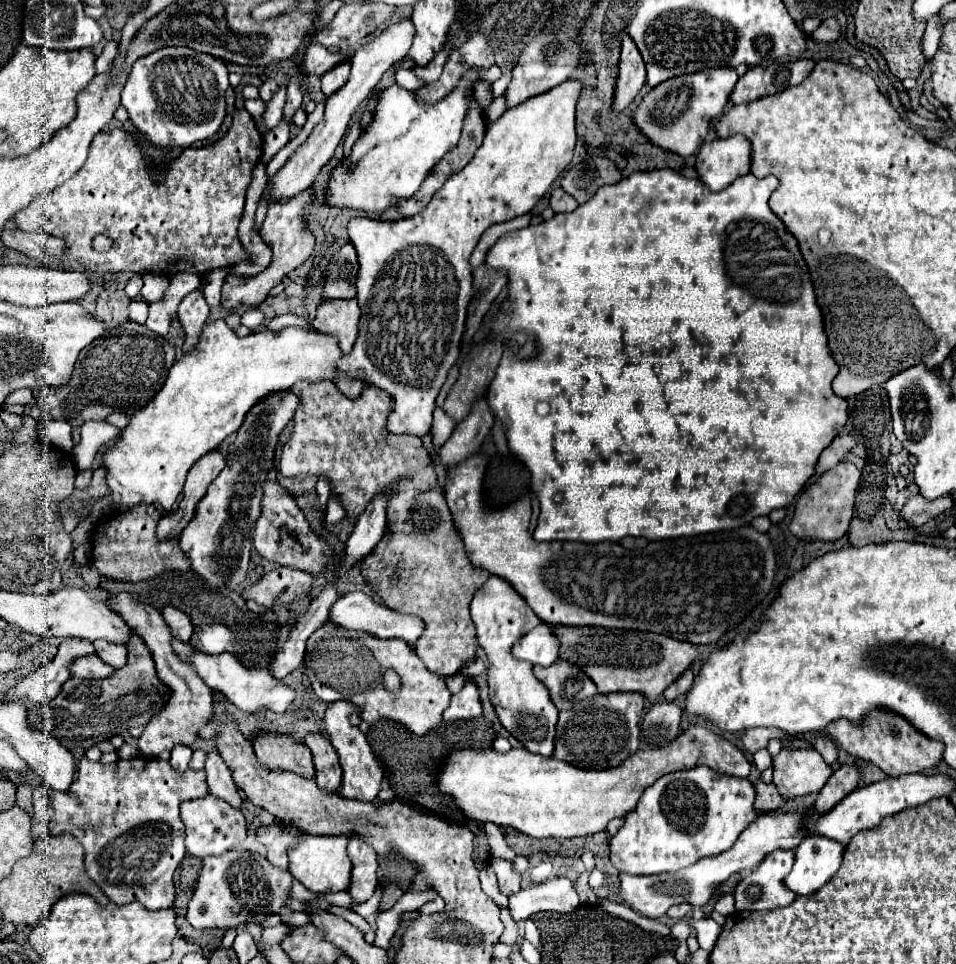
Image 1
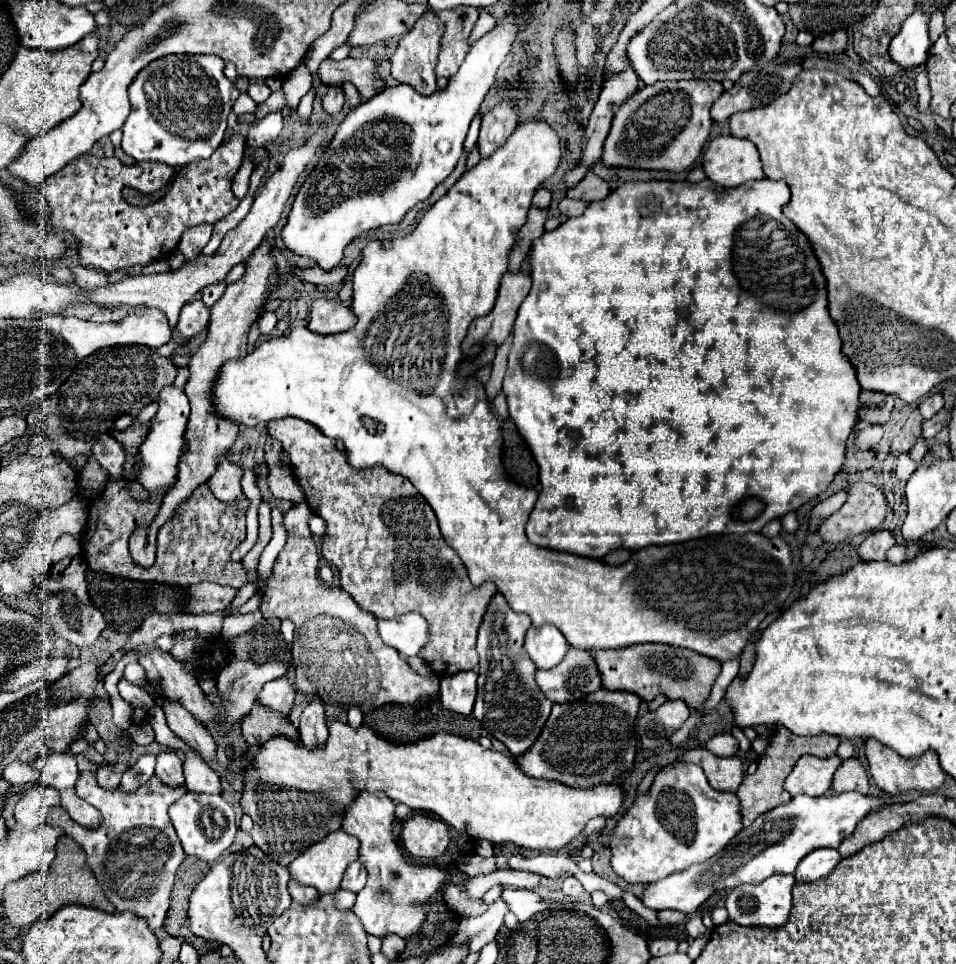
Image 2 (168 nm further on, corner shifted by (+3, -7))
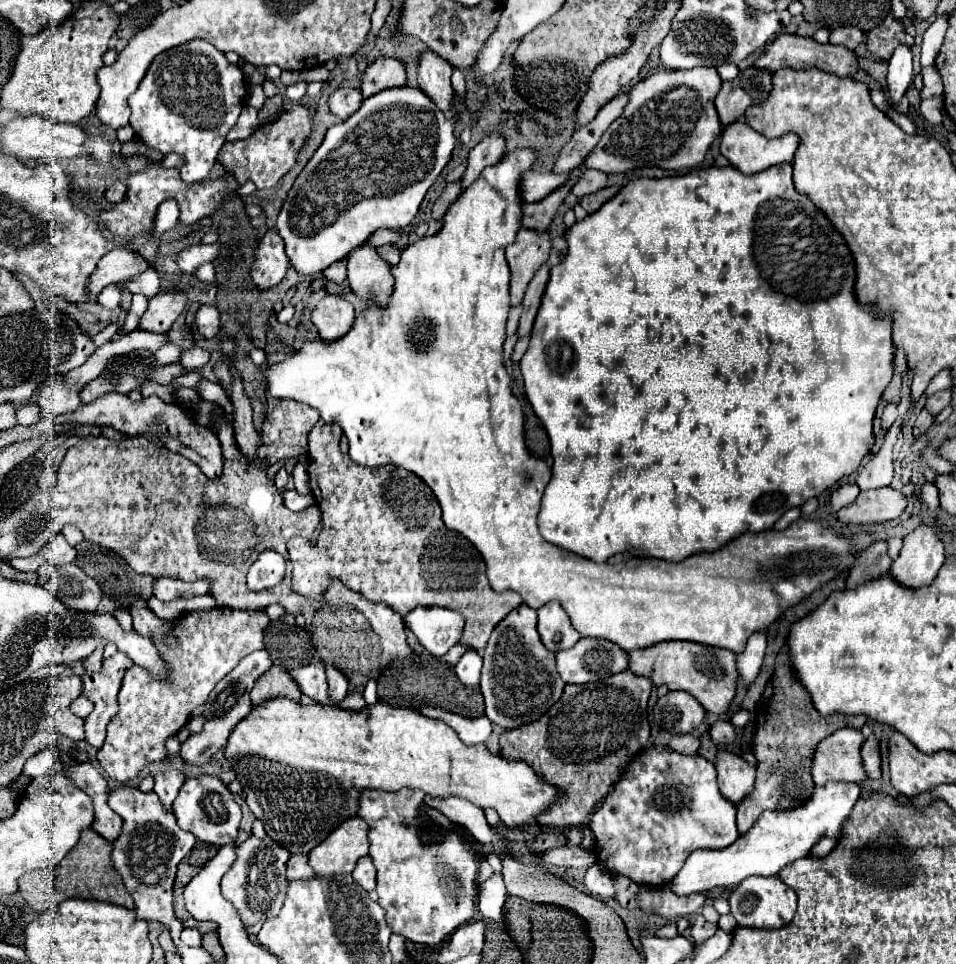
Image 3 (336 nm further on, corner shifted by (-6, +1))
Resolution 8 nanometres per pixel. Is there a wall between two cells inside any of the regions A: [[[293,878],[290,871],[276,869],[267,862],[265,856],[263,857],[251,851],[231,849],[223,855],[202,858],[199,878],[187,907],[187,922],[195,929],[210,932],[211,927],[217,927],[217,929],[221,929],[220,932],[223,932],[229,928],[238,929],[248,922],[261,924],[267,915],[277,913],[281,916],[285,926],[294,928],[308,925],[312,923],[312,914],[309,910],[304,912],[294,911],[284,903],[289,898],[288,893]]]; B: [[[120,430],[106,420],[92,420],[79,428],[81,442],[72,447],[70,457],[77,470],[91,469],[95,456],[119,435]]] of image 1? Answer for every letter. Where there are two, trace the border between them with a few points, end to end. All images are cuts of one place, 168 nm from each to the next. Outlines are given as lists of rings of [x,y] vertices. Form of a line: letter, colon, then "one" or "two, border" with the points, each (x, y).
A: one
B: one

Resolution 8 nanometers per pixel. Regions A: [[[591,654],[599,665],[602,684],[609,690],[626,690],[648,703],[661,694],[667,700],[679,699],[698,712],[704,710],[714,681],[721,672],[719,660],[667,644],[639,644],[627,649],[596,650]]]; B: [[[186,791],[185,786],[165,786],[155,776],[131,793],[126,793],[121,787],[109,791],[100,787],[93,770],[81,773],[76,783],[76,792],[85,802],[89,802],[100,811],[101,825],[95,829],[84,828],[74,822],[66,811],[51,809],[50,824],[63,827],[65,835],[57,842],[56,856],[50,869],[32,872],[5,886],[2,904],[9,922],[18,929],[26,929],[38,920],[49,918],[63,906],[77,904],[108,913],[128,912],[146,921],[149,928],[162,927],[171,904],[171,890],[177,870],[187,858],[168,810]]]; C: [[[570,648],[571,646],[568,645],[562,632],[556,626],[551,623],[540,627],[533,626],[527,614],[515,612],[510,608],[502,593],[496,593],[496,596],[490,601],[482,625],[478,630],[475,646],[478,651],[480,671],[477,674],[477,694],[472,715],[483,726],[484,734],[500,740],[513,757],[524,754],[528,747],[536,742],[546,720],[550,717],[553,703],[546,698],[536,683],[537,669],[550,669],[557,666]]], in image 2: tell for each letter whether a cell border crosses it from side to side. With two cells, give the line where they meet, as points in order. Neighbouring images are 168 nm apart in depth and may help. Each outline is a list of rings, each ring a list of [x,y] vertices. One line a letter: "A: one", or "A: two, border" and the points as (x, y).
A: one
B: two, border (65, 835), (70, 836), (82, 848), (93, 876), (116, 910)
C: two, border (531, 624), (524, 635), (523, 648), (536, 669)

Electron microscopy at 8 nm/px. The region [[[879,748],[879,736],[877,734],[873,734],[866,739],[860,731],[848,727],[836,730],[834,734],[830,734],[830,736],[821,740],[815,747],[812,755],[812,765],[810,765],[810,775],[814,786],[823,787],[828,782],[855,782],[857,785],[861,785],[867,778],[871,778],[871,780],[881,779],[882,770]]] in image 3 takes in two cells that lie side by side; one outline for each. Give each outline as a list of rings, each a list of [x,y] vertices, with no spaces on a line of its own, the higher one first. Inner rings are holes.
[[[840,728],[821,740],[815,747],[810,765],[810,775],[815,787],[826,786],[828,782],[855,782],[861,785],[867,780],[860,755],[861,748],[866,738],[860,731],[851,728]]]
[[[873,734],[865,740],[860,751],[866,776],[871,780],[881,779],[882,777],[879,748],[879,736]]]

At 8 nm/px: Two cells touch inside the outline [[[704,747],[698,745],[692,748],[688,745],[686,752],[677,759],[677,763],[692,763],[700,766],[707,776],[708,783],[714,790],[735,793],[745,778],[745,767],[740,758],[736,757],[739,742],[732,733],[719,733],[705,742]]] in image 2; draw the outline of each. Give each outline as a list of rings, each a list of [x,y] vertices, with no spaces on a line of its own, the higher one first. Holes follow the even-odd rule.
[[[719,733],[705,743],[705,748],[712,754],[716,754],[716,756],[734,756],[739,749],[739,742],[732,733]]]
[[[688,745],[686,752],[677,759],[677,763],[692,763],[700,766],[714,790],[735,793],[745,778],[745,767],[740,758],[722,757],[709,752],[698,745]]]

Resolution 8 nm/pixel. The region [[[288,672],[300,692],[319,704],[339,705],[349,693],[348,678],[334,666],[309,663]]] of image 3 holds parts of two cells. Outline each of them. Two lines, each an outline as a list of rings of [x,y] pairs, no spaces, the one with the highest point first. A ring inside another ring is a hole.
[[[309,663],[288,671],[302,694],[309,696],[319,704],[330,705],[326,666],[322,663]]]
[[[334,666],[326,667],[326,680],[328,684],[328,697],[332,705],[339,705],[350,688],[348,678]]]

